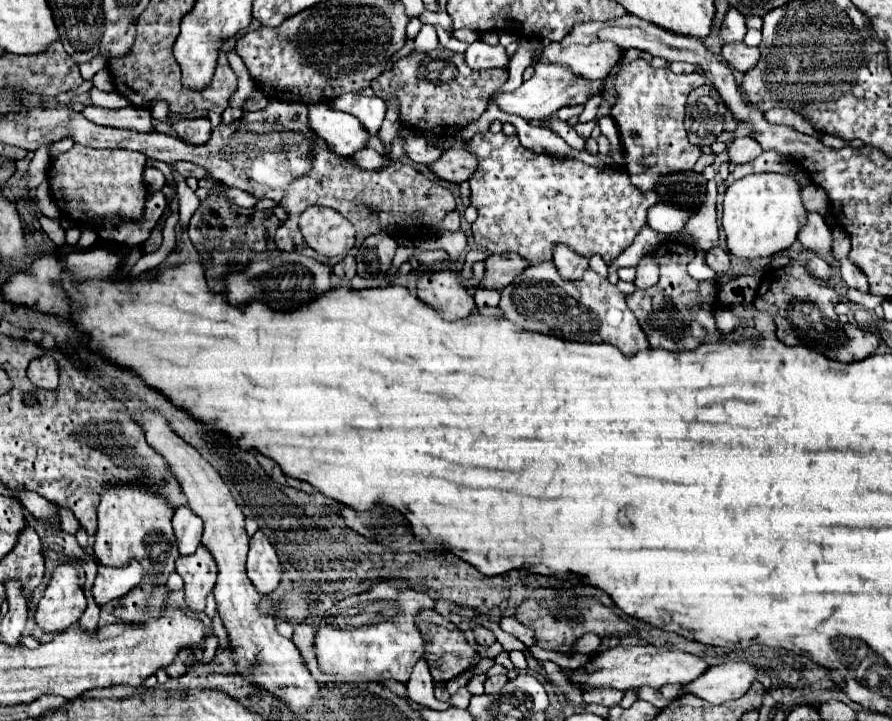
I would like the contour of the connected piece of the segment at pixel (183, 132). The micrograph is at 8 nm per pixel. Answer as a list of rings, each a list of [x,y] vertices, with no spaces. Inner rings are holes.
[[[186,119],[186,121],[170,121],[176,129],[178,137],[190,145],[204,145],[212,135],[212,127],[208,119]]]

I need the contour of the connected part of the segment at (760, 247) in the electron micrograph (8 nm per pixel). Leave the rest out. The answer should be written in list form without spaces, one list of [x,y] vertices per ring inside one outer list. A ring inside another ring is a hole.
[[[748,175],[732,183],[724,195],[722,227],[726,233],[728,251],[746,261],[780,253],[796,241],[804,213],[806,209],[800,201],[800,185],[790,175]]]

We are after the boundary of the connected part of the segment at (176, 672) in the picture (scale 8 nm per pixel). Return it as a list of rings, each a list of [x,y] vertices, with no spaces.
[[[188,647],[188,651],[180,651],[180,655],[176,655],[176,659],[174,659],[172,667],[168,667],[168,669],[166,669],[166,673],[168,673],[170,677],[186,675],[186,673],[188,673],[190,663],[196,663],[196,659],[194,659],[194,661],[190,661],[190,657],[194,657],[192,647]]]

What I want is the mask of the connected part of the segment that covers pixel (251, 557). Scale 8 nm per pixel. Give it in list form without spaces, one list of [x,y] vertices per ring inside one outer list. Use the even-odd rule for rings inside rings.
[[[256,531],[250,539],[250,551],[246,561],[246,573],[250,583],[260,595],[270,595],[282,581],[282,565],[270,541],[262,531]]]

